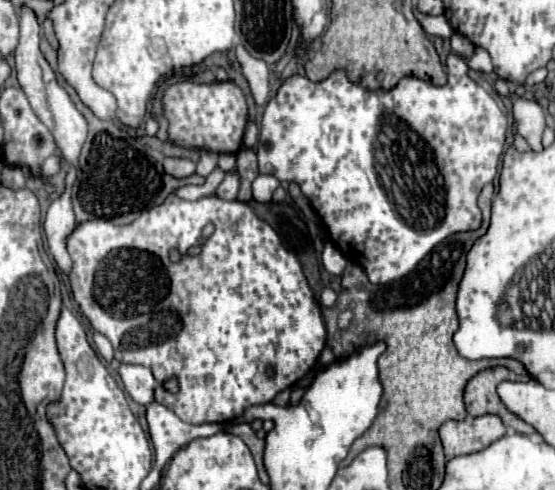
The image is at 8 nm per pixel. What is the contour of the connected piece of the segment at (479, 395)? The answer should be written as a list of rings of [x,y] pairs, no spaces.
[[[494,367],[494,369],[484,369],[478,375],[474,375],[464,389],[464,403],[466,403],[466,413],[470,417],[480,417],[486,413],[494,413],[502,419],[502,423],[506,427],[512,427],[516,433],[524,433],[530,435],[534,433],[534,429],[524,423],[520,417],[516,417],[514,413],[510,413],[504,403],[500,401],[500,397],[496,395],[496,385],[502,381],[518,381],[520,375],[516,375],[514,371],[506,369],[506,367]]]

